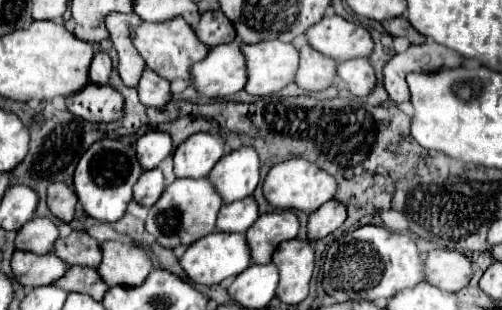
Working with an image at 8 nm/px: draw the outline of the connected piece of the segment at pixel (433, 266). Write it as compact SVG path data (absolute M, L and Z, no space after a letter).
M434 248L426 258L426 280L446 292L458 292L474 276L474 264L458 250Z

